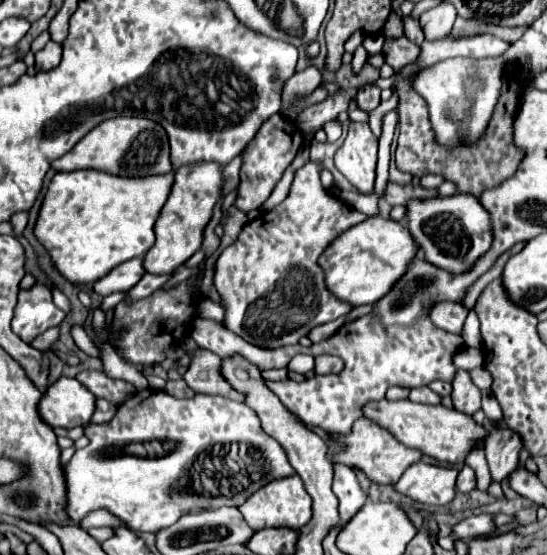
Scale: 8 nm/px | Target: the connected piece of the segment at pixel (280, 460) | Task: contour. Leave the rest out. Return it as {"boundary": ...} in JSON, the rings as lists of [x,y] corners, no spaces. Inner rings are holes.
{"boundary":[[[140,390],[134,398],[126,400],[114,420],[108,424],[90,424],[84,428],[84,434],[90,438],[90,444],[82,450],[76,450],[72,460],[62,466],[66,480],[66,514],[72,522],[80,522],[86,514],[94,510],[108,510],[116,518],[120,518],[134,532],[160,532],[172,526],[182,514],[198,514],[204,510],[218,508],[238,508],[240,500],[225,497],[204,498],[196,496],[188,488],[188,468],[192,468],[196,456],[204,452],[204,448],[212,448],[216,442],[254,442],[256,450],[262,454],[262,474],[272,474],[274,478],[262,478],[262,484],[272,480],[292,476],[294,468],[290,466],[284,448],[268,436],[256,412],[246,404],[228,400],[224,396],[208,396],[196,394],[194,398],[174,398],[164,390]],[[150,440],[170,440],[176,446],[156,458],[140,458],[130,454],[110,454],[108,446],[126,448],[134,442],[150,442]]]}

